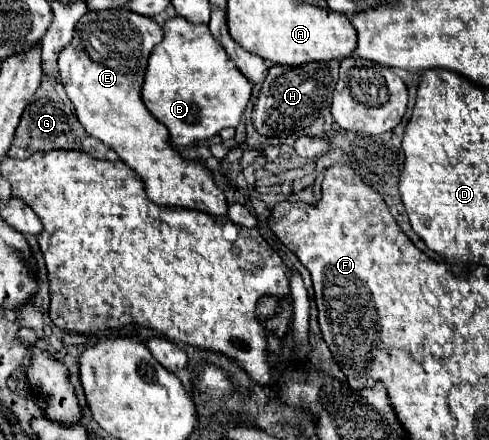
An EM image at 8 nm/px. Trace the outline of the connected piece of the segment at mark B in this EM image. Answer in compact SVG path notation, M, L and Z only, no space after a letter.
M171 17L161 29L163 41L149 55L141 99L169 129L169 141L179 147L191 145L217 135L225 127L237 127L251 97L251 85L215 41L209 27L189 25L183 17Z

